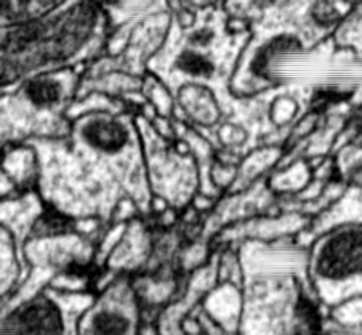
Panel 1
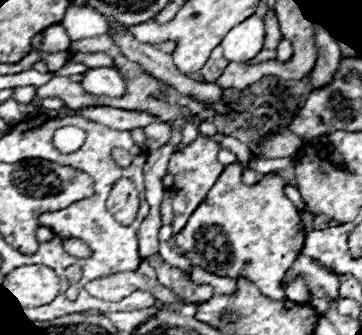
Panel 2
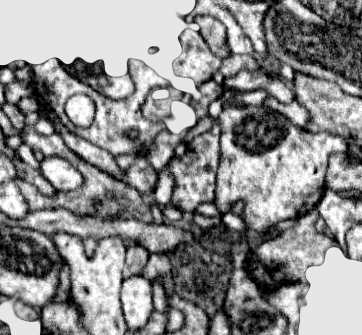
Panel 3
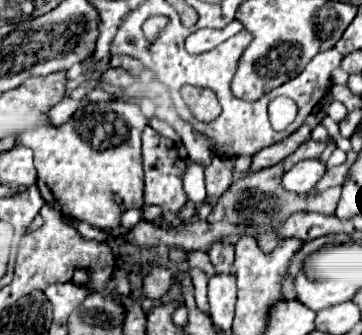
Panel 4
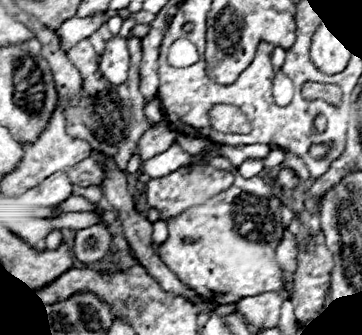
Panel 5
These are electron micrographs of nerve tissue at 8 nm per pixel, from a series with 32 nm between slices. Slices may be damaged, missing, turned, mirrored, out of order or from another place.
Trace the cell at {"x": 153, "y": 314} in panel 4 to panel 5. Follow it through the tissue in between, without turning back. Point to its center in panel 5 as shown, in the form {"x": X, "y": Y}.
{"x": 29, "y": 271}

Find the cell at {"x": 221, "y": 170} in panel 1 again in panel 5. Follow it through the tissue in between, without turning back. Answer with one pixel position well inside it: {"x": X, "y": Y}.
{"x": 159, "y": 137}

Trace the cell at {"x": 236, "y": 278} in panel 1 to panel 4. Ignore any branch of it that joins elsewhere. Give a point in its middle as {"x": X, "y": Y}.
{"x": 222, "y": 253}

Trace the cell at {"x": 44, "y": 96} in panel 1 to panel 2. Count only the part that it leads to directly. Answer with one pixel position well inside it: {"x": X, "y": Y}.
{"x": 287, "y": 324}

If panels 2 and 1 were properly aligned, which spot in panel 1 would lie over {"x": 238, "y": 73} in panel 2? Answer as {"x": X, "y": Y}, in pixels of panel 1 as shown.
{"x": 206, "y": 275}

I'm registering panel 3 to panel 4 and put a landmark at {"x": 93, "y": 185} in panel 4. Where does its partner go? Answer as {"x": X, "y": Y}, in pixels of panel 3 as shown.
{"x": 267, "y": 187}

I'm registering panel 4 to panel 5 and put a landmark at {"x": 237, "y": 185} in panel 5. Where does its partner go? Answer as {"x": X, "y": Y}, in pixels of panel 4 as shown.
{"x": 138, "y": 126}

